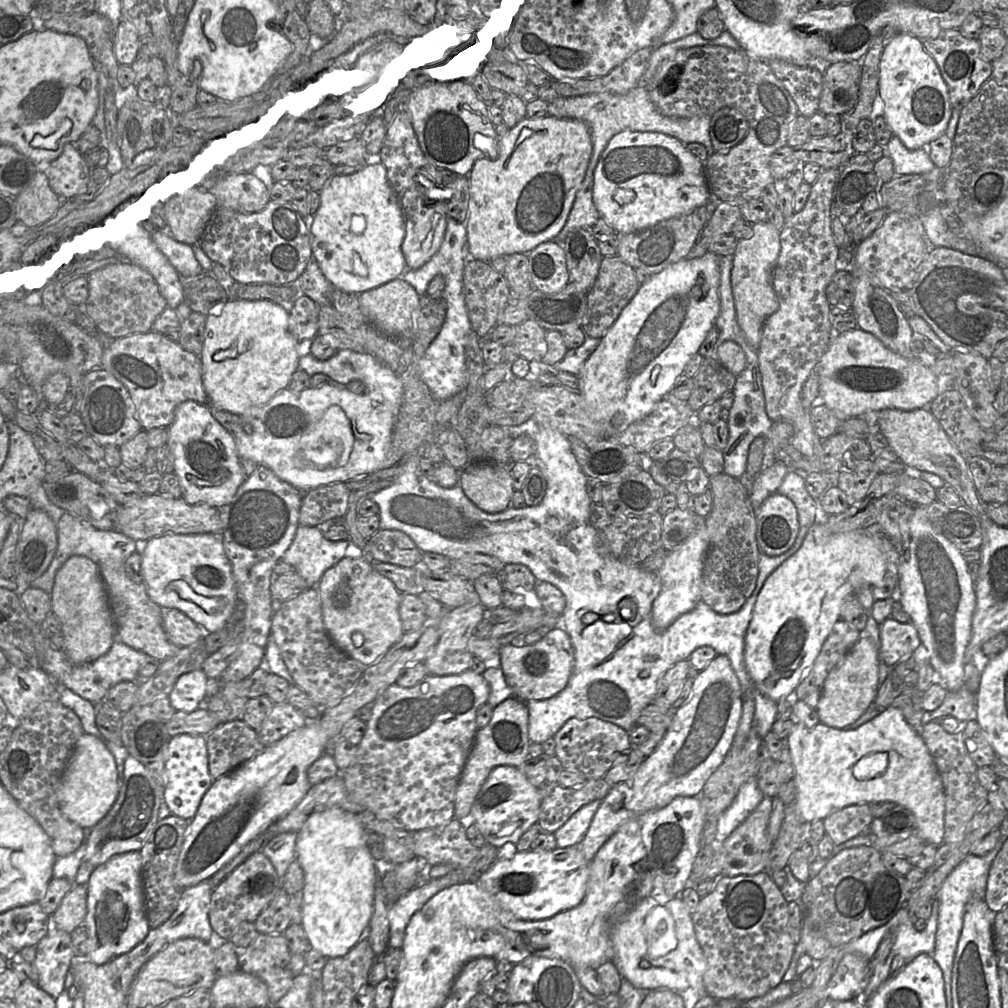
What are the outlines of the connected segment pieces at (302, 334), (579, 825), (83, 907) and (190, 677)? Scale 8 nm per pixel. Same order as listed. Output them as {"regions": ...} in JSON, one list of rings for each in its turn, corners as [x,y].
{"regions":[[[[300,294],[289,311],[288,326],[299,341],[312,340],[318,333],[320,305],[304,294]]],[[[595,800],[580,808],[554,832],[557,848],[576,846],[584,839],[601,800]]],[[[74,884],[51,915],[52,926],[72,933],[83,924],[87,912],[87,887]]],[[[201,670],[182,674],[168,695],[175,711],[192,712],[202,706],[207,697],[208,677]]]]}

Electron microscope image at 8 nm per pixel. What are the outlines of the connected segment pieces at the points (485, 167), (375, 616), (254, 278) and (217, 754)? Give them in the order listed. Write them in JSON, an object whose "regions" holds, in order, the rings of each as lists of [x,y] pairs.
{"regions":[[[[550,115],[538,119],[525,117],[510,128],[500,138],[499,155],[495,159],[477,159],[469,173],[470,198],[465,223],[469,257],[490,261],[497,256],[528,254],[543,242],[556,241],[584,180],[592,149],[590,129],[585,122],[577,119]]],[[[345,556],[324,572],[316,588],[321,599],[324,626],[331,640],[348,656],[360,661],[364,667],[374,664],[401,639],[404,633],[399,615],[401,592],[391,580],[378,573],[368,557]]],[[[273,195],[264,207],[251,211],[234,209],[219,198],[200,243],[212,259],[225,264],[234,280],[244,283],[292,284],[313,257],[305,217],[291,201]]],[[[237,719],[220,724],[205,738],[209,773],[214,780],[251,759],[264,748],[257,732]]]]}

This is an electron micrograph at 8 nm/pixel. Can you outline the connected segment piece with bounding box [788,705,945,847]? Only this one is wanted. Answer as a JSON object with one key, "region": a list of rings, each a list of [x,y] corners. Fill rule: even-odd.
{"region":[[[889,706],[879,715],[856,729],[837,729],[821,722],[808,728],[795,722],[788,736],[788,747],[794,766],[796,805],[809,823],[823,821],[830,814],[847,806],[894,802],[912,812],[916,819],[916,834],[926,843],[939,847],[944,843],[945,795],[943,783],[934,760],[921,736],[905,720],[902,711]]]}

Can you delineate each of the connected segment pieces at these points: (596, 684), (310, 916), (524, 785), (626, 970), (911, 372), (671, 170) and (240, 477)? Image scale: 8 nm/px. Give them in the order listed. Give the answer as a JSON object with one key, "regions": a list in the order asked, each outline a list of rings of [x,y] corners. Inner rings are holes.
{"regions":[[[[532,417],[530,419],[530,423],[524,423],[522,425],[529,425],[528,435],[530,435],[534,439],[536,444],[536,451],[534,456],[531,458],[531,460],[527,460],[527,461],[530,463],[530,466],[531,464],[538,464],[540,466],[547,482],[545,496],[543,497],[542,501],[536,506],[530,506],[530,507],[526,506],[524,508],[513,508],[509,506],[502,512],[487,513],[479,509],[465,495],[464,491],[459,485],[456,485],[451,488],[444,488],[438,485],[436,482],[434,482],[431,478],[423,475],[419,468],[419,459],[423,457],[422,451],[417,451],[417,453],[411,455],[406,461],[403,471],[394,479],[394,481],[388,487],[373,493],[370,496],[370,498],[379,507],[379,512],[378,512],[379,529],[400,530],[406,533],[415,542],[417,547],[422,552],[433,552],[436,554],[444,555],[451,560],[461,558],[471,553],[482,553],[489,556],[497,557],[504,564],[522,564],[522,565],[525,565],[532,572],[532,574],[534,575],[534,577],[536,578],[538,582],[548,582],[554,585],[556,588],[558,588],[561,591],[561,593],[564,595],[566,606],[563,613],[561,614],[561,624],[559,626],[562,626],[565,629],[572,643],[572,647],[574,650],[573,670],[566,687],[561,692],[559,692],[558,694],[556,694],[555,696],[549,699],[528,700],[527,702],[525,702],[529,712],[528,737],[531,743],[542,744],[547,739],[554,737],[555,734],[558,732],[558,730],[570,718],[587,719],[590,717],[595,717],[595,718],[599,718],[601,720],[616,724],[617,726],[624,729],[625,731],[630,732],[637,725],[637,719],[642,709],[645,708],[649,703],[652,703],[658,689],[658,682],[660,678],[663,676],[663,674],[675,663],[682,660],[689,659],[691,653],[695,649],[701,646],[710,646],[716,651],[717,654],[726,655],[729,658],[733,671],[735,672],[742,689],[742,701],[743,701],[743,695],[744,697],[753,697],[755,701],[754,726],[758,732],[758,735],[763,740],[763,738],[765,738],[767,733],[771,731],[773,723],[777,720],[777,702],[765,696],[764,694],[762,694],[759,690],[755,688],[754,683],[751,677],[749,676],[745,666],[744,643],[745,643],[746,632],[750,624],[750,621],[752,619],[752,613],[753,613],[754,605],[757,600],[758,594],[760,590],[762,589],[762,586],[765,580],[769,577],[769,575],[776,568],[778,568],[784,561],[788,559],[788,551],[778,556],[769,556],[765,554],[764,552],[760,552],[759,573],[758,573],[758,578],[756,581],[756,587],[753,593],[751,594],[751,596],[746,600],[744,605],[737,612],[726,614],[726,615],[719,614],[715,612],[711,607],[709,607],[704,601],[701,600],[700,602],[697,603],[697,605],[691,611],[685,614],[682,614],[666,630],[659,632],[655,630],[651,621],[652,603],[658,597],[661,591],[661,581],[658,576],[658,573],[653,571],[645,571],[642,568],[640,568],[638,564],[626,564],[614,558],[613,556],[611,556],[604,548],[602,542],[600,541],[600,531],[596,529],[590,523],[590,519],[589,519],[592,501],[586,489],[587,475],[581,469],[579,463],[576,460],[575,455],[572,452],[569,438],[565,436],[564,434],[560,433],[559,431],[556,431],[554,429],[545,427],[541,424],[534,422]],[[622,599],[630,599],[630,601],[633,602],[636,607],[636,616],[632,620],[624,621],[619,615],[618,605]],[[611,613],[614,615],[616,615],[617,613],[617,616],[615,616],[615,619],[613,622],[608,622],[602,619],[603,614],[611,614]]],[[[328,808],[323,811],[312,813],[304,822],[297,833],[296,839],[296,859],[304,872],[303,906],[302,906],[302,926],[307,935],[307,939],[312,949],[317,950],[327,958],[341,957],[347,954],[360,940],[360,936],[366,926],[370,923],[373,912],[374,895],[377,884],[377,874],[375,861],[372,858],[366,843],[366,829],[358,822],[356,815],[346,812],[340,808]]],[[[497,766],[482,785],[470,811],[467,822],[473,822],[484,835],[486,843],[500,848],[505,843],[516,844],[520,837],[534,824],[538,823],[541,805],[541,792],[534,787],[519,768]]],[[[652,896],[645,898],[632,912],[616,919],[610,931],[612,962],[621,977],[645,993],[657,989],[683,992],[693,989],[706,994],[703,976],[707,961],[697,941],[692,914],[677,896],[661,904]]],[[[860,328],[835,334],[815,371],[819,375],[819,402],[842,419],[889,408],[929,408],[939,395],[939,378],[925,362],[900,356]]],[[[624,130],[608,142],[594,170],[593,202],[601,218],[617,233],[630,233],[660,221],[689,214],[711,199],[705,163],[694,156],[684,143],[660,132]]],[[[193,400],[180,403],[175,409],[174,421],[168,427],[166,444],[174,457],[174,473],[179,478],[182,498],[190,505],[206,504],[221,509],[232,501],[238,488],[247,479],[234,436],[213,417],[207,404],[199,404]]]]}

